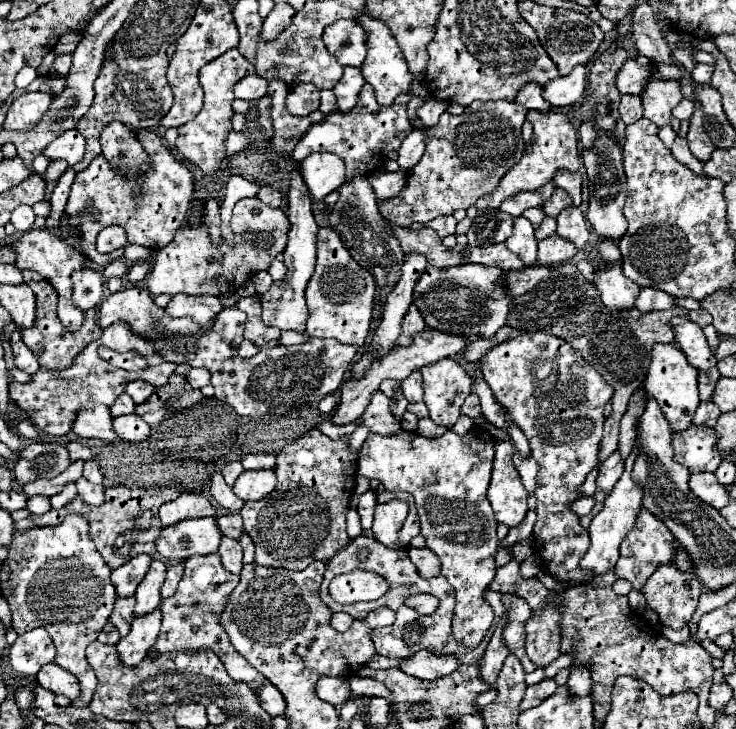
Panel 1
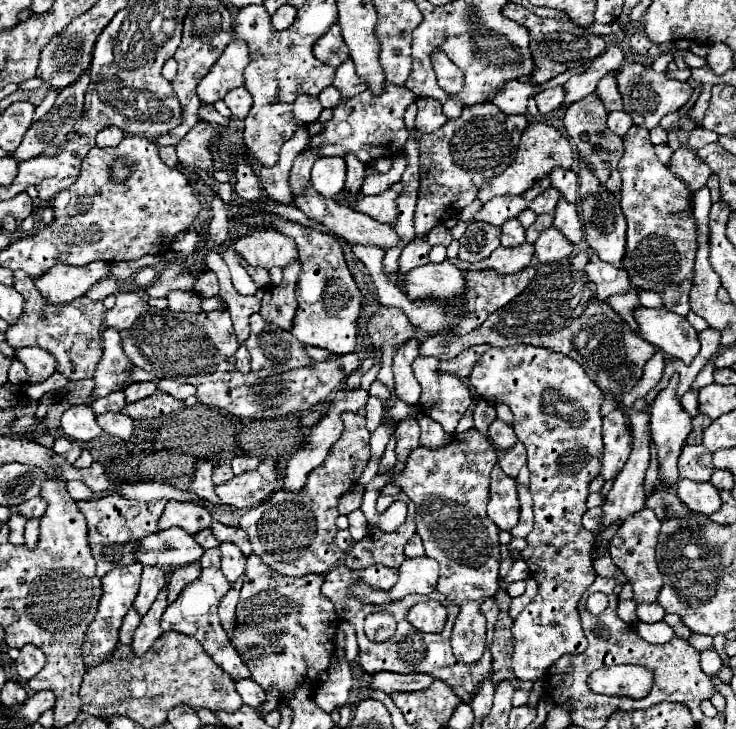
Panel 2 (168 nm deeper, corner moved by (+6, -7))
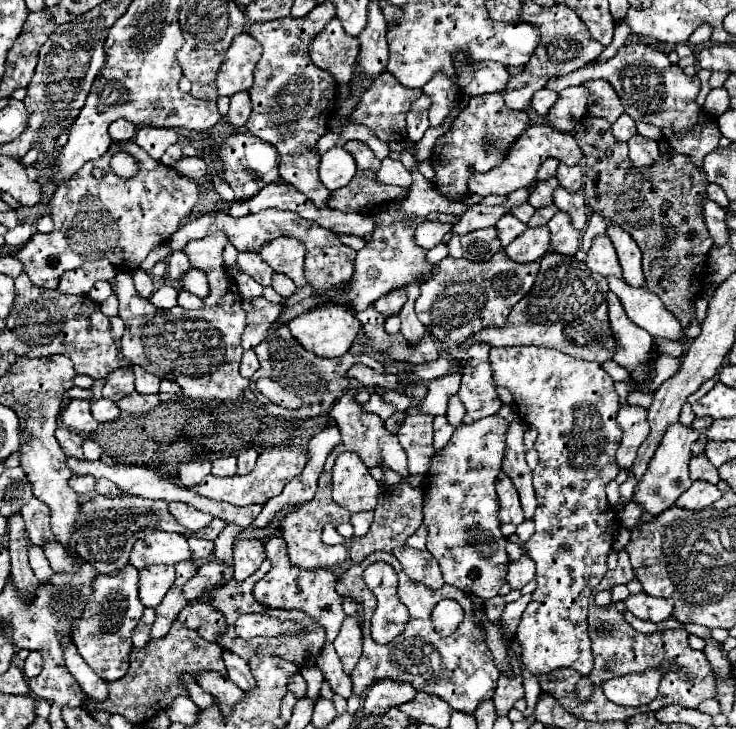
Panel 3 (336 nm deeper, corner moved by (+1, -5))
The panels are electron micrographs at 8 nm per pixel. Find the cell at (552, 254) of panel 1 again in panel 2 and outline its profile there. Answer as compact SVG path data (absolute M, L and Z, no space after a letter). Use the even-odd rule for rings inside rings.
M548 228L540 234L540 238L534 244L534 258L542 264L560 262L572 254L574 246L568 244L564 234L560 234L556 228Z

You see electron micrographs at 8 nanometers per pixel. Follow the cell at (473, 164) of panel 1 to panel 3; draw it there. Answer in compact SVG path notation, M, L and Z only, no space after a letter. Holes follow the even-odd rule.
M501 94L471 96L469 106L453 122L451 130L441 136L431 152L429 162L435 168L435 188L445 196L453 198L467 192L467 178L475 172L489 172L505 158L505 152L513 146L519 132L529 126L525 112L511 110L505 106Z

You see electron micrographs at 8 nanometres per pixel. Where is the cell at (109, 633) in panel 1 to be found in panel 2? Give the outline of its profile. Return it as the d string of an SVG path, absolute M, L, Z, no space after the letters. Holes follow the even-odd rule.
M134 562L130 566L112 570L102 578L102 598L98 604L98 612L96 612L92 626L88 626L88 630L86 630L86 640L82 646L82 658L84 658L86 666L96 666L96 662L104 662L104 658L108 658L108 654L112 654L112 650L116 650L118 628L120 628L124 614L130 610L130 606L134 602L134 596L136 596L138 584L140 584L140 572L142 572L142 564Z

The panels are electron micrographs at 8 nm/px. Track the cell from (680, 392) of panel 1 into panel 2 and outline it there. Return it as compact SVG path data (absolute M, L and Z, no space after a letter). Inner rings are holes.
M674 374L668 382L668 386L664 390L658 392L654 404L652 404L652 420L650 420L650 430L652 430L652 440L658 448L658 460L660 460L660 478L664 478L664 482L676 484L678 482L678 470L676 470L676 460L680 456L680 450L686 442L686 436L692 432L692 418L690 414L682 408L680 398L676 396L676 388L678 388L678 374Z

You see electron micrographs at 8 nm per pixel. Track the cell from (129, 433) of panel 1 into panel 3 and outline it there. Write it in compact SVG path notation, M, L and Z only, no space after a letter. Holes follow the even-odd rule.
M99 398L95 402L91 402L91 414L97 418L97 422L107 422L107 420L115 420L121 410L117 408L117 404L109 398Z

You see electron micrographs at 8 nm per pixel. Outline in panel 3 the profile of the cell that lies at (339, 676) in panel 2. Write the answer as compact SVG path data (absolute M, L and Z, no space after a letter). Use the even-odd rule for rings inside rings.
M347 616L343 620L341 632L335 638L335 650L343 662L345 672L349 674L355 664L359 662L361 650L363 650L363 636L361 636L361 624L359 624L359 616Z

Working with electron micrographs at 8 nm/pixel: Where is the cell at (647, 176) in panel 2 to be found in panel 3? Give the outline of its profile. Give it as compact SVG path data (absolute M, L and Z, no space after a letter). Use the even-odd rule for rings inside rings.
M637 134L627 144L629 144L629 158L631 158L633 166L641 172L651 168L651 164L659 156L659 148L657 148L655 140L649 140L649 138L643 138Z

